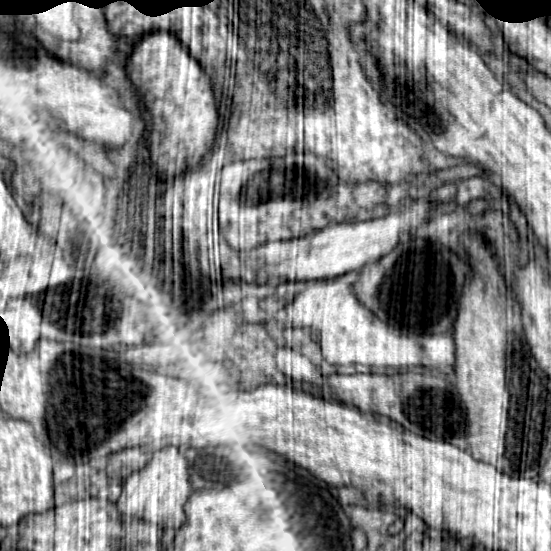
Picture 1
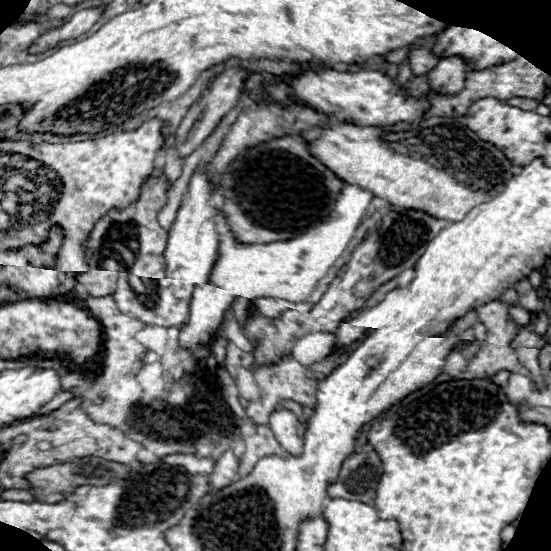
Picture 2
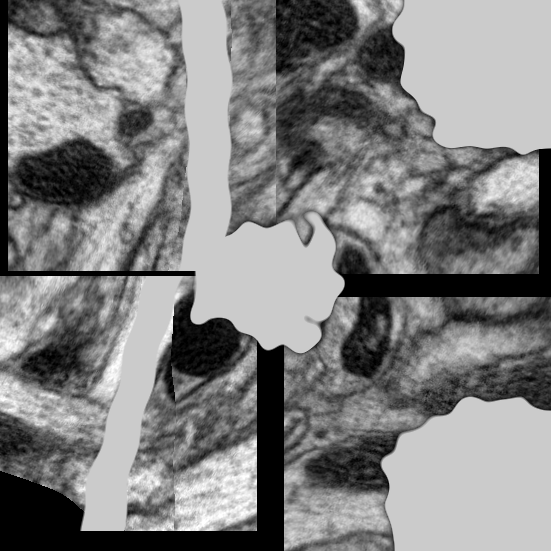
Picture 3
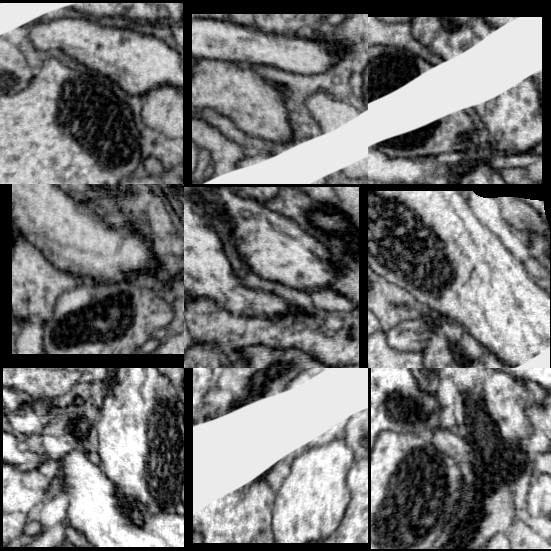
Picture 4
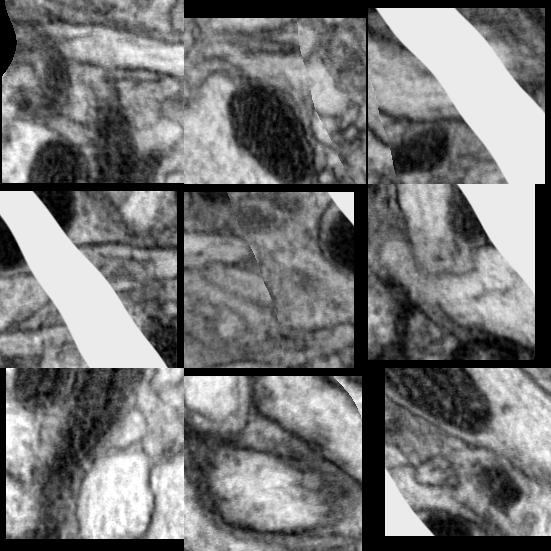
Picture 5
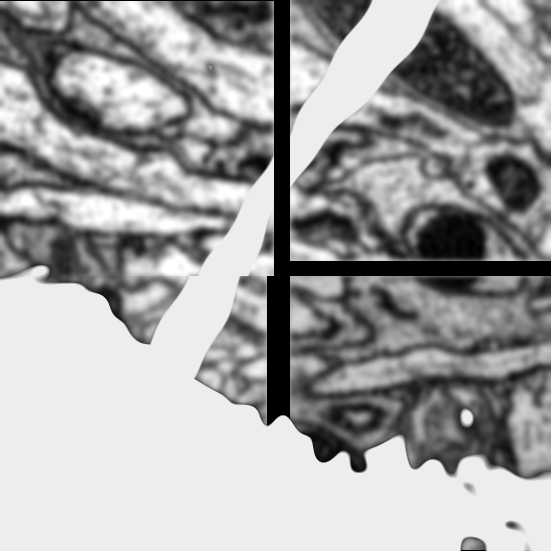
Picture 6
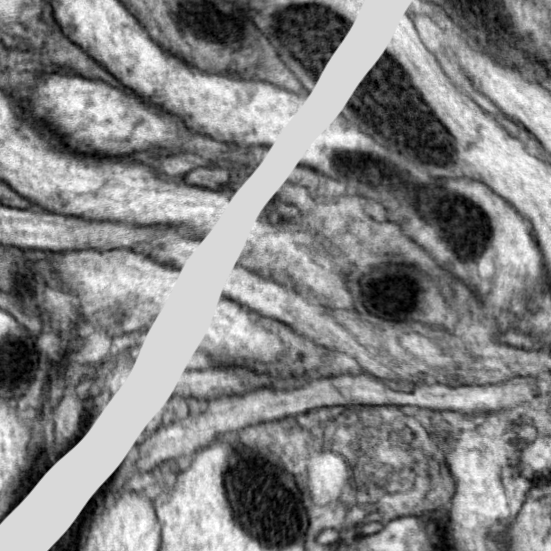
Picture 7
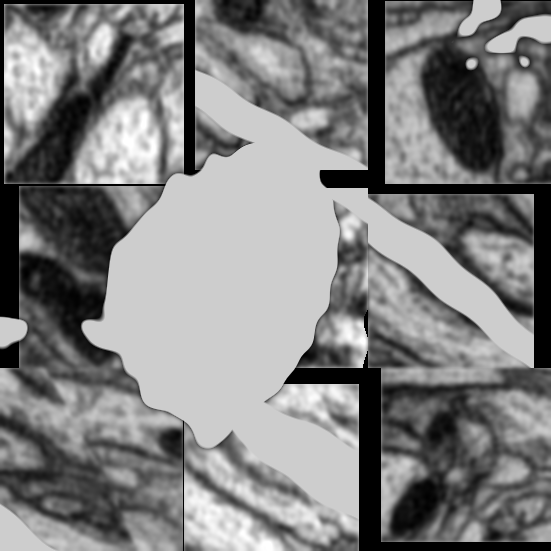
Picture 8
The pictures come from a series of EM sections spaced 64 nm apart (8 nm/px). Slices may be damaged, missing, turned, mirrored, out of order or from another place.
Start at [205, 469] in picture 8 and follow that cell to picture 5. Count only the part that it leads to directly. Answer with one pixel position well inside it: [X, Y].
[255, 289]

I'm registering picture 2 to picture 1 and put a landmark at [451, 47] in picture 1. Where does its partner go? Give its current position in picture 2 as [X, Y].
[102, 40]

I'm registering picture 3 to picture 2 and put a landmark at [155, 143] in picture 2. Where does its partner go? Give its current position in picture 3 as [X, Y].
[328, 422]

